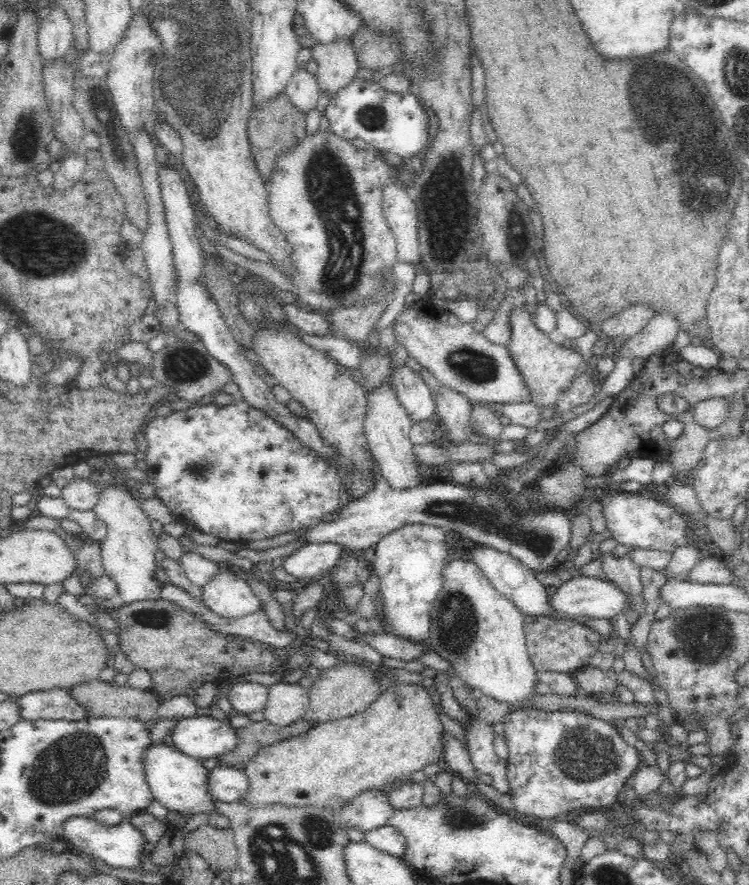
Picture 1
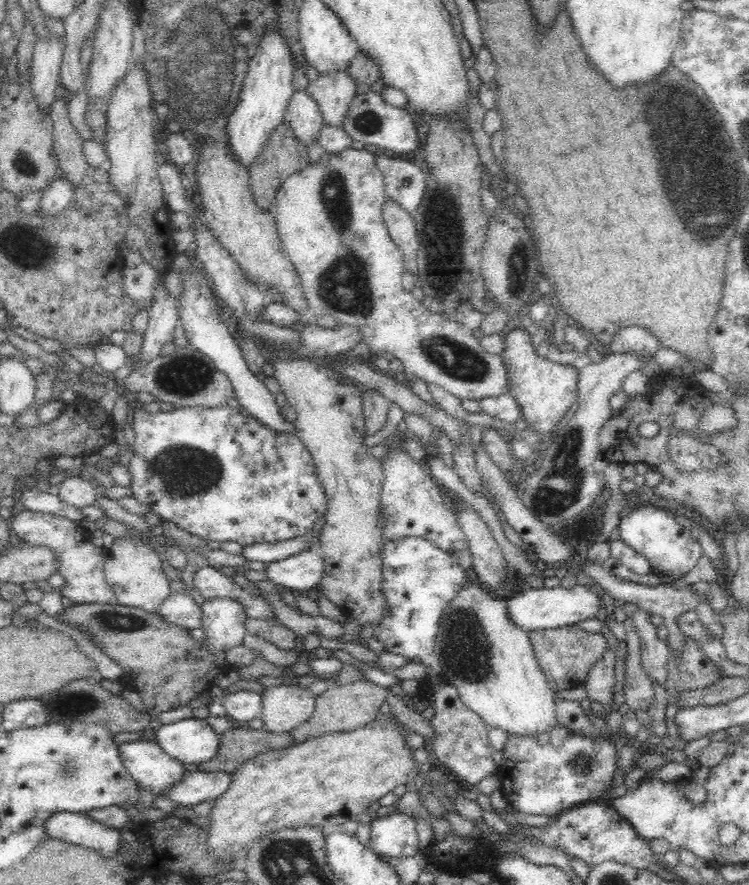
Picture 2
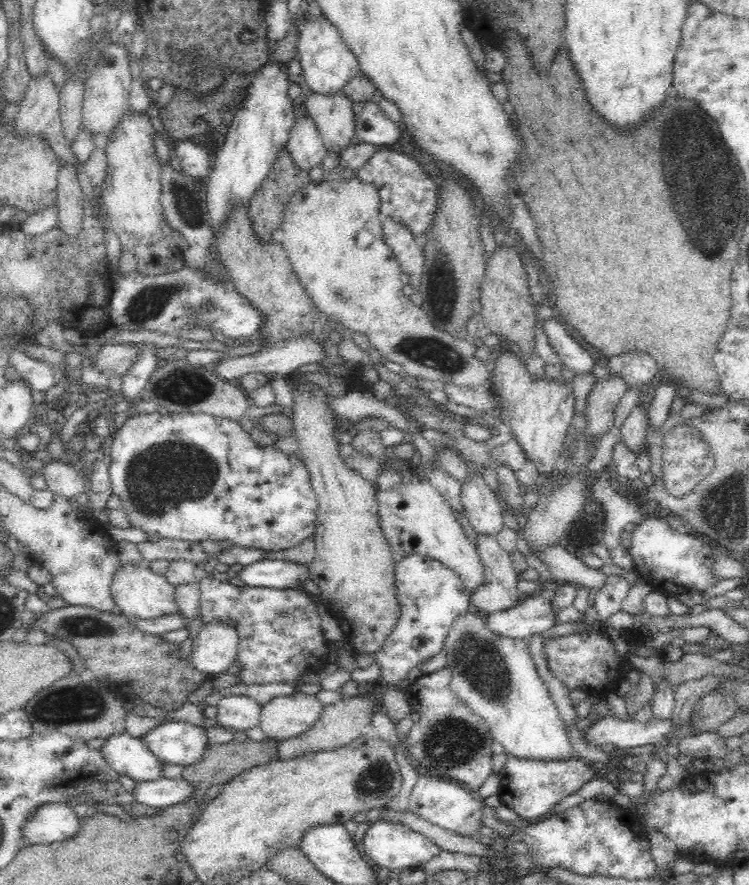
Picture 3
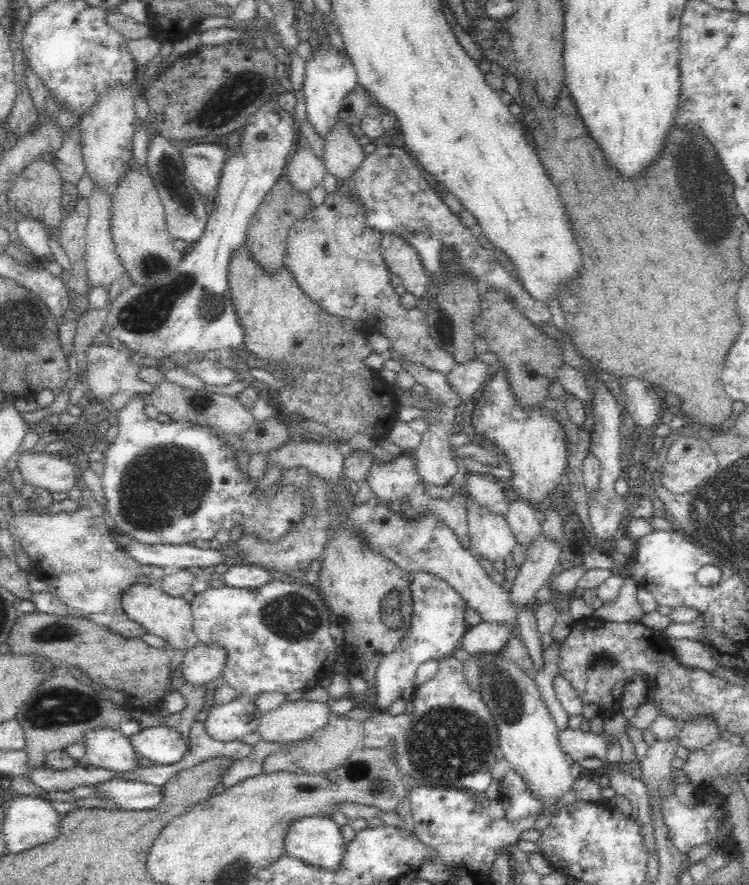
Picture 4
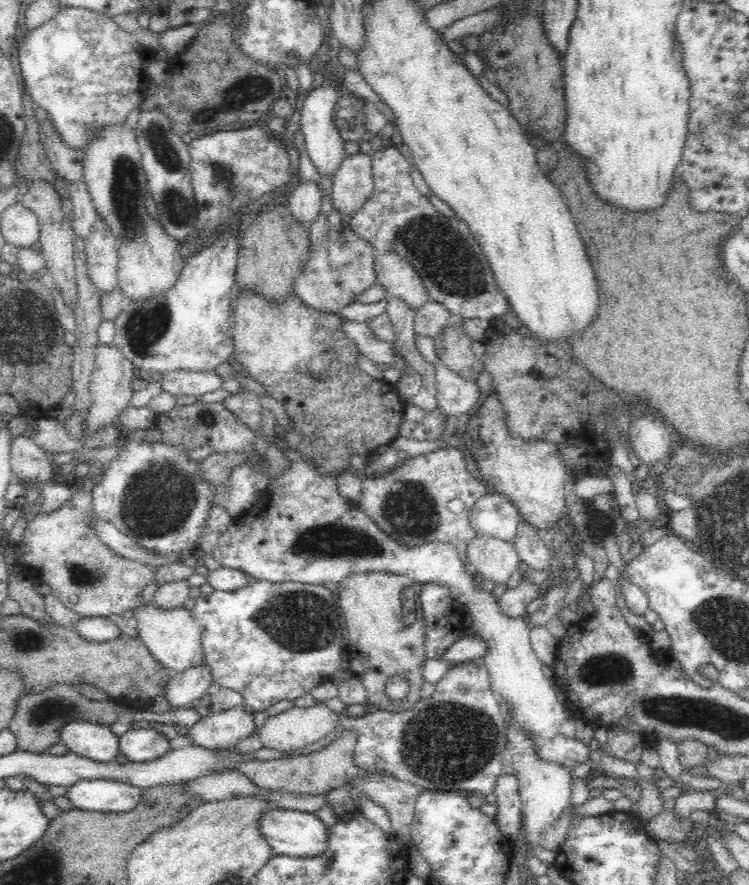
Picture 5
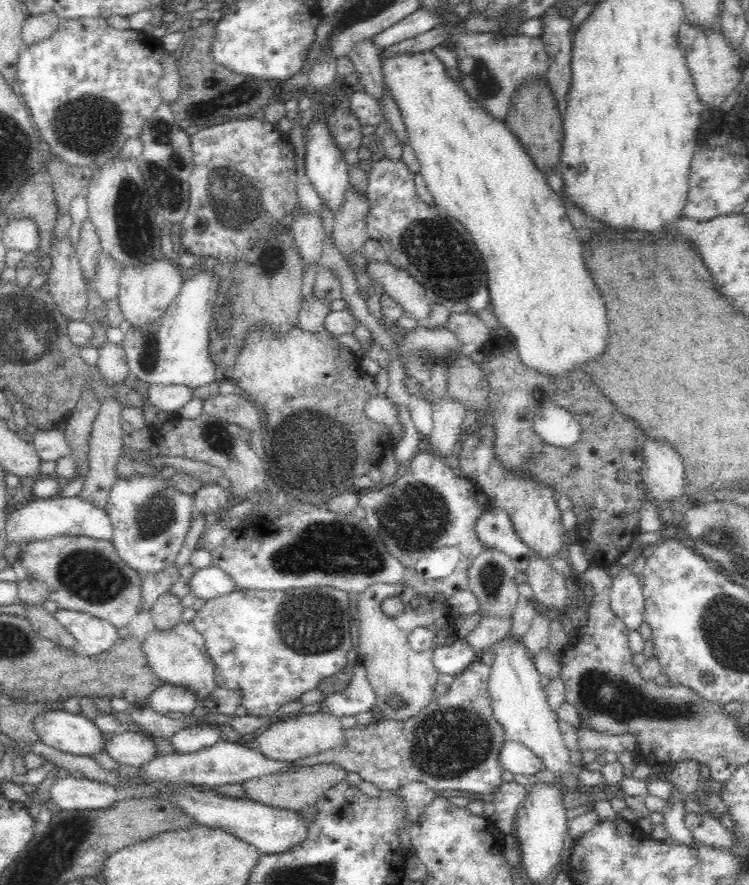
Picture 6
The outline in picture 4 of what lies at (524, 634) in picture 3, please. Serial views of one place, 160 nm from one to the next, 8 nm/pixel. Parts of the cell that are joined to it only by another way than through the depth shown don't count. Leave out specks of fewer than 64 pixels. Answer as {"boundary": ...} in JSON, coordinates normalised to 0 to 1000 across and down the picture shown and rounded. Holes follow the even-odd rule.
{"boundary":[[[641,703],[623,710],[614,730],[634,740],[641,738],[662,738],[684,719],[676,706],[660,706],[654,703]]]}

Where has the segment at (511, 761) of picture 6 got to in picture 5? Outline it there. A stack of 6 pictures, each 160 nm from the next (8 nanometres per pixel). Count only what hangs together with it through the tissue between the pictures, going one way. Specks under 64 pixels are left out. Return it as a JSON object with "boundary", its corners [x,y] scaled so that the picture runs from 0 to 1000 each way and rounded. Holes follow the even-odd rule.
{"boundary":[[[748,828],[738,835],[718,838],[712,842],[716,853],[724,860],[742,862],[750,866],[766,866],[780,859],[785,859],[786,844],[782,844],[772,835],[756,835]]]}

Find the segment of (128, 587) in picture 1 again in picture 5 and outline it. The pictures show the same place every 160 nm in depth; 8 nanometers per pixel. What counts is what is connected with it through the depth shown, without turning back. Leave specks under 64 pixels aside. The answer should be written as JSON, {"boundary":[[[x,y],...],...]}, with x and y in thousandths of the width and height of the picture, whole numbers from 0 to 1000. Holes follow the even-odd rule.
{"boundary":[[[187,681],[180,687],[180,698],[183,699],[186,723],[195,729],[208,748],[216,754],[222,754],[227,762],[242,760],[252,755],[274,750],[268,710],[260,704],[255,692],[247,686],[219,689],[206,686],[206,684],[198,685]]]}

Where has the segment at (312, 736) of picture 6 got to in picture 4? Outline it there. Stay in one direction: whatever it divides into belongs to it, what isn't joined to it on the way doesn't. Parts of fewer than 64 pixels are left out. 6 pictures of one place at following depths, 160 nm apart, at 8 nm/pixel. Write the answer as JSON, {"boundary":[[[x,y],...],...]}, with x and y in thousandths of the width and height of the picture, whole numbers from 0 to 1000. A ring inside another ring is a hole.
{"boundary":[[[381,792],[370,800],[346,808],[343,826],[355,838],[377,842],[394,840],[417,833],[433,823],[445,807],[437,793]]]}

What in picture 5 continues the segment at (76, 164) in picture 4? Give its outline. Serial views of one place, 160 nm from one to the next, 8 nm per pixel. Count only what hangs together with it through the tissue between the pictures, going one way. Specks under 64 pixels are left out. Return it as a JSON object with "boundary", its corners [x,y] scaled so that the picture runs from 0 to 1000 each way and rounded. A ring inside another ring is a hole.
{"boundary":[[[112,205],[99,207],[92,210],[93,225],[97,229],[99,246],[95,250],[95,256],[100,268],[107,268],[116,275],[126,253],[131,249],[128,237],[124,233],[124,226],[112,208]]]}

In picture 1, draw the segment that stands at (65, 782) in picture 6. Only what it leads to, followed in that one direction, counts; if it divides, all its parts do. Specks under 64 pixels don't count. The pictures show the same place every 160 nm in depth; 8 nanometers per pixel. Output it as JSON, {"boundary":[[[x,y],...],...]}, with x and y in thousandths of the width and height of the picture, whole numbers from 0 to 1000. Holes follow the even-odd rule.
{"boundary":[[[291,864],[278,872],[275,892],[283,903],[308,907],[331,895],[331,878],[323,868]]]}

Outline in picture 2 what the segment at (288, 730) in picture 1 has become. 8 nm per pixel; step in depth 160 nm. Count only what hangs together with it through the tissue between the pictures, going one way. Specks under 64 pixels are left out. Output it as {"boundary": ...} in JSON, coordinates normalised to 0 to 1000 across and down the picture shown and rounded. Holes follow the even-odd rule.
{"boundary":[[[312,819],[292,832],[288,852],[263,864],[264,871],[311,873],[324,861],[359,847],[390,843],[387,828],[366,829],[356,825],[336,825],[327,819]]]}

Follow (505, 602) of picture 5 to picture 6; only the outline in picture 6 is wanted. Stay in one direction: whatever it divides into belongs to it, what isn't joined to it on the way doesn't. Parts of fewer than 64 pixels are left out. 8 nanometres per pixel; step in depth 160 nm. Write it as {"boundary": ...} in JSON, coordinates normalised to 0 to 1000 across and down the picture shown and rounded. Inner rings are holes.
{"boundary":[[[665,697],[644,698],[633,711],[621,719],[619,723],[633,733],[633,738],[642,741],[661,725],[681,719],[680,712],[684,702],[684,699],[665,699]]]}

